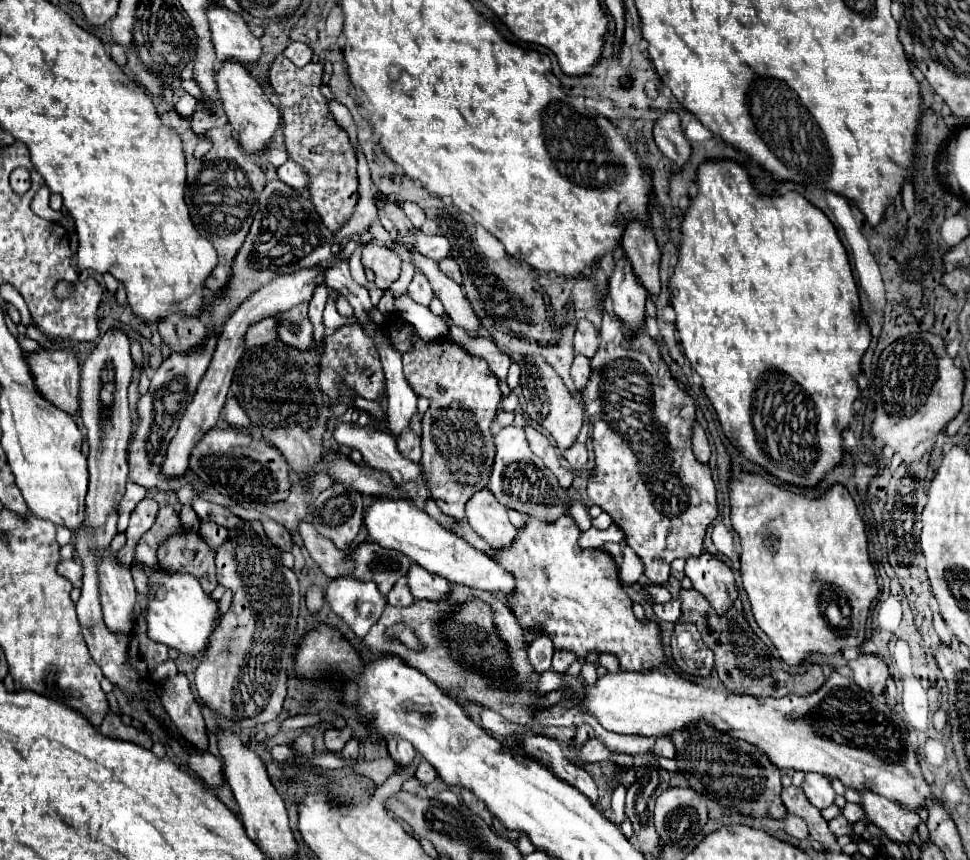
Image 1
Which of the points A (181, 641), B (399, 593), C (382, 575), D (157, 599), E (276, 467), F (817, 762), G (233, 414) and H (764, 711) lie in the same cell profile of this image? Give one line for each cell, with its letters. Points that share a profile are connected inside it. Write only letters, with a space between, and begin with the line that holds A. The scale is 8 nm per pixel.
A D
B
C
E
F H
G

